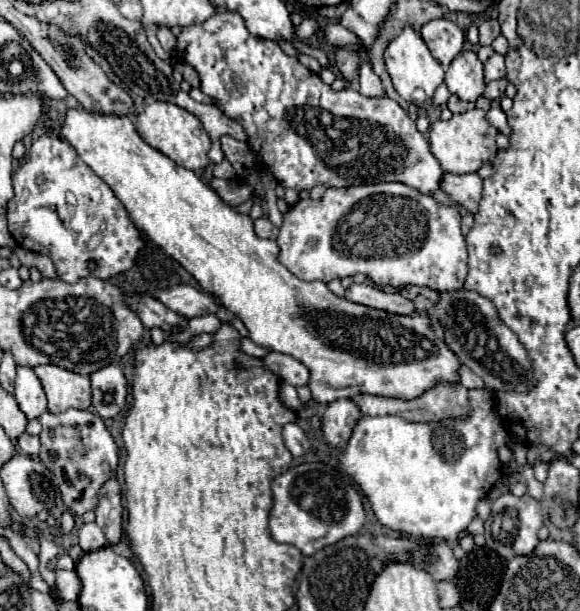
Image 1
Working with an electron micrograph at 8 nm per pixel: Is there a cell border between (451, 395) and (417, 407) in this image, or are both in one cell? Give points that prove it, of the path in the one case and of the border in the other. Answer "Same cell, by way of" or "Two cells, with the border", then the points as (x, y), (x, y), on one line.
Same cell, by way of (435, 406)

